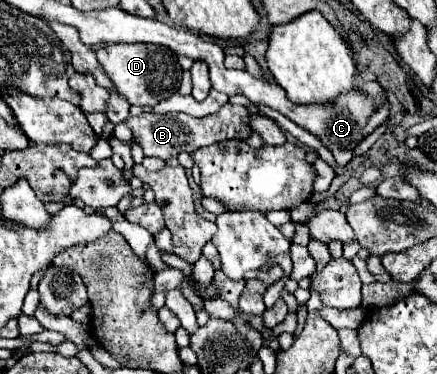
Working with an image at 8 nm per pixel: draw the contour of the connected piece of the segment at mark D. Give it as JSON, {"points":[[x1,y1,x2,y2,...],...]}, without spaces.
{"points":[[113,43,97,51,97,59,103,65,107,77,113,81,117,91,129,99,131,105,153,107,161,99,173,95,181,85,181,65,177,55,163,45,149,43]]}

